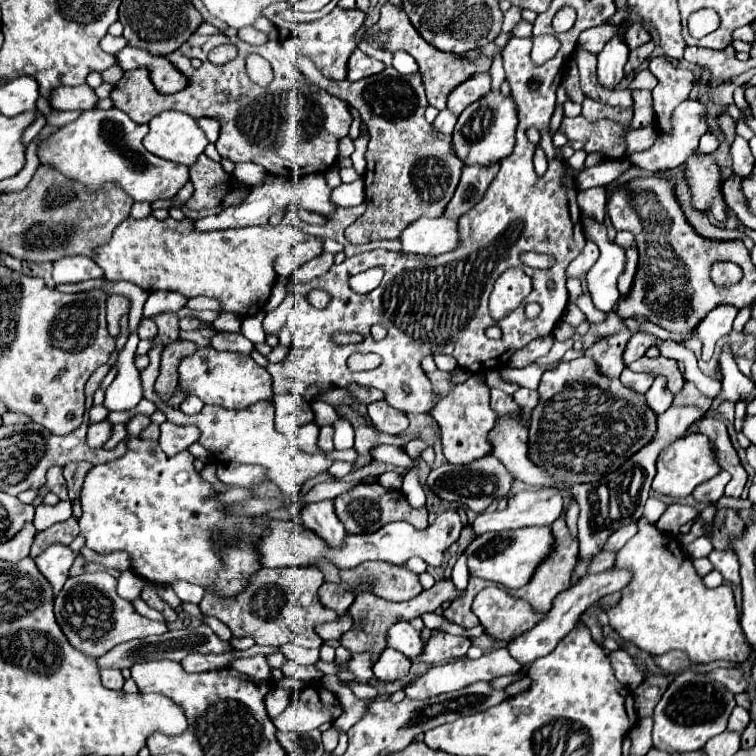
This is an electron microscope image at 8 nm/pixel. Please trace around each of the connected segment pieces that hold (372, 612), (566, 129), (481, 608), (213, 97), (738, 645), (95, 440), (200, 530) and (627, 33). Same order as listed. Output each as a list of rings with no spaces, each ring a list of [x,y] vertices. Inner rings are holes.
[[[445,578],[445,580],[441,580],[441,582],[435,582],[433,588],[423,590],[421,594],[417,594],[415,598],[411,598],[411,600],[407,600],[407,602],[387,602],[387,600],[383,600],[383,598],[371,594],[371,592],[369,592],[369,594],[357,594],[355,602],[349,606],[349,614],[345,614],[347,618],[353,620],[353,626],[351,626],[351,630],[347,630],[347,632],[339,638],[339,642],[341,642],[341,646],[345,646],[351,654],[355,654],[355,652],[365,652],[365,650],[371,650],[371,652],[379,654],[379,652],[385,648],[385,634],[387,634],[387,628],[389,628],[393,622],[397,622],[399,618],[411,620],[411,618],[423,616],[425,612],[435,612],[443,602],[455,600],[455,598],[459,598],[461,594],[463,594],[463,590],[457,590],[455,584],[451,582],[451,578]],[[357,618],[365,618],[365,626],[363,626],[361,630],[357,630]]]
[[[583,116],[563,118],[561,132],[569,140],[583,142],[587,152],[603,152],[609,158],[619,160],[625,152],[625,142],[621,136],[621,126],[609,120],[599,120],[595,124],[587,122]]]
[[[485,588],[475,596],[473,602],[473,612],[477,614],[477,618],[481,620],[481,624],[485,626],[487,634],[491,634],[493,638],[502,641],[513,641],[529,628],[533,628],[534,621],[540,621],[540,617],[544,613],[536,613],[527,602],[521,602],[513,596],[507,596],[505,590],[497,590],[497,588]]]
[[[219,32],[211,36],[193,36],[165,58],[189,78],[189,84],[182,91],[167,96],[159,94],[149,78],[149,70],[145,68],[127,70],[119,80],[119,84],[115,84],[115,88],[111,90],[115,108],[123,110],[137,124],[147,124],[153,116],[165,110],[179,110],[193,118],[211,116],[221,124],[221,136],[215,146],[223,158],[231,158],[233,162],[255,162],[265,166],[267,172],[291,180],[299,180],[307,174],[327,172],[335,164],[337,142],[339,138],[347,136],[349,126],[353,122],[349,104],[345,100],[331,96],[319,86],[305,82],[301,72],[285,60],[285,50],[279,42],[269,40],[263,46],[251,46],[239,40],[237,36],[229,38],[223,32]],[[229,42],[239,48],[235,60],[223,66],[217,66],[207,60],[207,52],[213,46]],[[249,52],[257,52],[271,62],[275,78],[269,84],[269,88],[257,86],[247,76],[245,58]],[[191,58],[199,58],[201,68],[193,68]],[[291,102],[293,102],[293,112],[291,112]],[[307,102],[309,102],[309,114],[307,114]]]
[[[639,518],[637,528],[637,534],[617,552],[613,564],[613,568],[631,570],[633,578],[621,590],[619,602],[607,608],[609,626],[621,638],[655,656],[681,650],[693,664],[707,664],[713,660],[743,662],[751,646],[745,642],[739,628],[731,586],[707,588],[701,584],[701,578],[677,538],[659,532],[655,524],[649,524],[645,518]]]
[[[107,422],[91,424],[87,430],[87,446],[89,448],[101,448],[109,436],[111,436],[111,426],[107,426]]]
[[[131,438],[127,444],[129,450],[125,456],[107,464],[93,466],[85,478],[81,492],[83,516],[79,520],[79,528],[87,540],[87,548],[99,554],[109,554],[115,550],[129,552],[133,558],[133,570],[151,584],[187,580],[203,588],[215,588],[221,596],[239,594],[245,588],[249,576],[261,568],[253,542],[263,530],[257,530],[257,526],[251,522],[251,516],[229,516],[223,512],[225,504],[213,500],[215,490],[199,476],[193,466],[195,458],[187,450],[175,456],[167,456],[157,442]],[[211,530],[217,530],[223,536],[227,546],[223,554],[215,552],[207,542]]]
[[[641,24],[629,26],[627,30],[623,30],[621,36],[625,38],[625,44],[627,44],[631,50],[635,50],[635,48],[639,48],[639,46],[643,46],[645,42],[651,40],[651,36],[645,32],[645,28],[643,28]]]

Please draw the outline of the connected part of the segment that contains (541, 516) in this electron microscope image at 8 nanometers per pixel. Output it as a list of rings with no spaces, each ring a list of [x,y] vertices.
[[[533,488],[509,498],[505,510],[481,512],[471,530],[481,536],[491,530],[517,530],[525,526],[547,526],[563,512],[563,498],[553,490]]]

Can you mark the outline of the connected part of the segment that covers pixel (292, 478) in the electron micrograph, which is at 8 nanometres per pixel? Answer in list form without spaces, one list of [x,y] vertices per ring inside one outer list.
[[[153,382],[153,390],[143,390],[143,397],[157,404],[157,407],[165,413],[167,420],[169,420],[171,424],[177,424],[177,426],[187,426],[187,424],[197,426],[199,432],[201,432],[199,442],[207,448],[207,452],[209,452],[217,462],[237,462],[237,464],[243,462],[243,464],[261,464],[261,466],[265,466],[267,472],[269,472],[269,480],[271,480],[273,484],[277,484],[277,486],[279,486],[285,494],[289,494],[289,496],[297,496],[297,494],[301,492],[305,480],[311,478],[311,476],[317,476],[319,472],[325,472],[325,470],[331,466],[331,460],[347,460],[347,462],[355,462],[355,460],[357,460],[357,450],[355,450],[355,448],[343,450],[343,452],[333,450],[333,452],[329,452],[329,454],[325,456],[325,454],[307,454],[307,452],[301,452],[301,450],[297,450],[297,448],[283,446],[283,436],[281,436],[281,434],[275,430],[275,426],[273,426],[273,414],[275,414],[275,402],[273,402],[273,400],[255,402],[253,406],[247,406],[247,408],[243,408],[243,410],[223,410],[223,408],[219,408],[219,406],[203,406],[203,410],[201,410],[199,414],[195,414],[195,416],[185,416],[183,412],[173,410],[173,408],[157,396],[157,393],[154,391],[154,383],[155,382]]]

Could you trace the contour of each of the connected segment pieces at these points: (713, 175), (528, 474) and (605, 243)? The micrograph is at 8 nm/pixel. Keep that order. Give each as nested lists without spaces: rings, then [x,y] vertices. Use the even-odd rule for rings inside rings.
[[[695,152],[685,164],[687,182],[693,190],[693,200],[699,210],[711,210],[719,222],[727,218],[723,196],[719,192],[719,168],[717,164],[701,152]]]
[[[493,388],[491,390],[491,406],[493,410],[497,410],[499,414],[505,414],[505,418],[501,418],[501,422],[497,422],[497,430],[493,430],[493,434],[489,434],[489,442],[493,442],[493,456],[497,456],[497,460],[501,460],[501,464],[521,482],[531,484],[531,486],[563,486],[563,482],[555,482],[551,476],[545,474],[543,468],[535,466],[529,458],[527,458],[527,428],[521,426],[521,422],[517,422],[517,414],[521,412],[521,408],[513,402],[513,398],[509,394],[505,394],[503,390]]]
[[[591,218],[583,219],[583,228],[601,250],[601,256],[595,262],[595,266],[589,270],[585,282],[591,292],[593,304],[603,312],[611,312],[613,304],[621,296],[617,294],[617,278],[625,272],[625,262],[627,262],[625,248],[609,242],[605,226]]]

